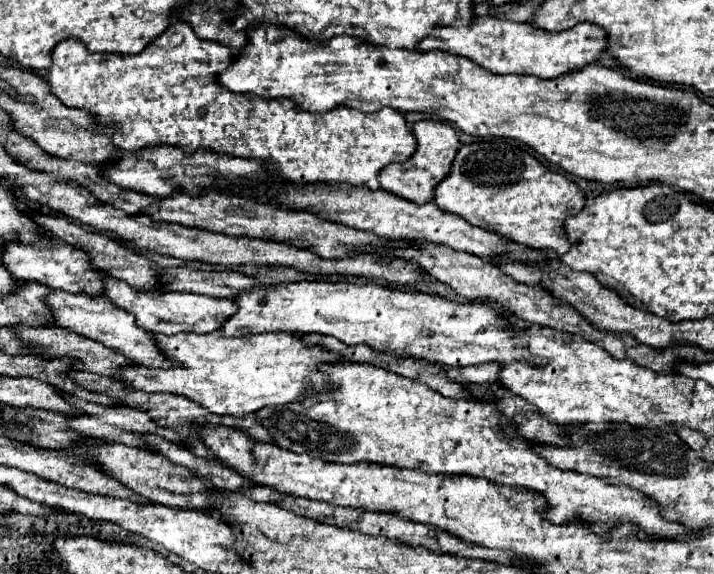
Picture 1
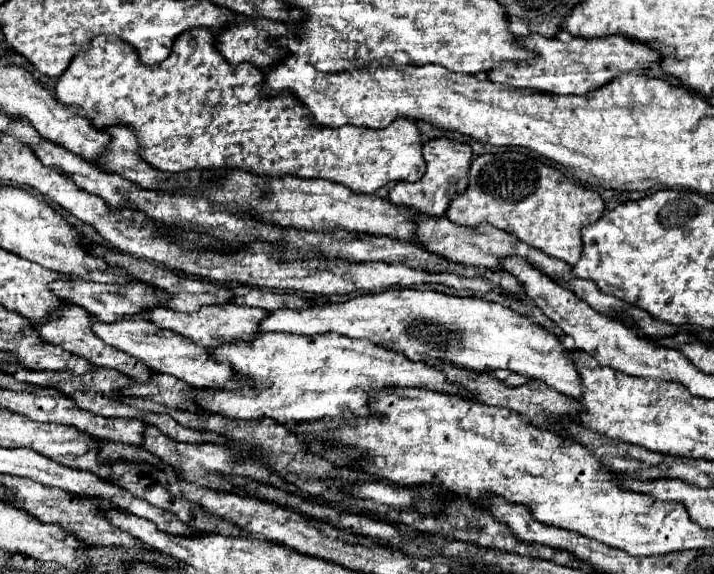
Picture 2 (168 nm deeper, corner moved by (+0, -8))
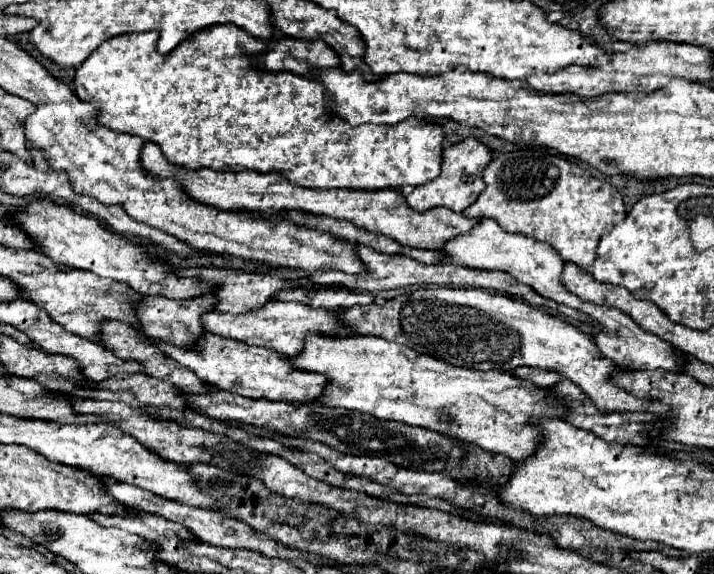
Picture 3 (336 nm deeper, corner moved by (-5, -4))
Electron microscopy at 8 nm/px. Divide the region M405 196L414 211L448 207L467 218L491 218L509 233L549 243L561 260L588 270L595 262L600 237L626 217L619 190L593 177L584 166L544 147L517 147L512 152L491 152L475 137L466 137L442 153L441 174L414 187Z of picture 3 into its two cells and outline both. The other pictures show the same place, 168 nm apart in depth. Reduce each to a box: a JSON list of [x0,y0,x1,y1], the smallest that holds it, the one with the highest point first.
[[405,137,493,213],[462,146,626,270]]

